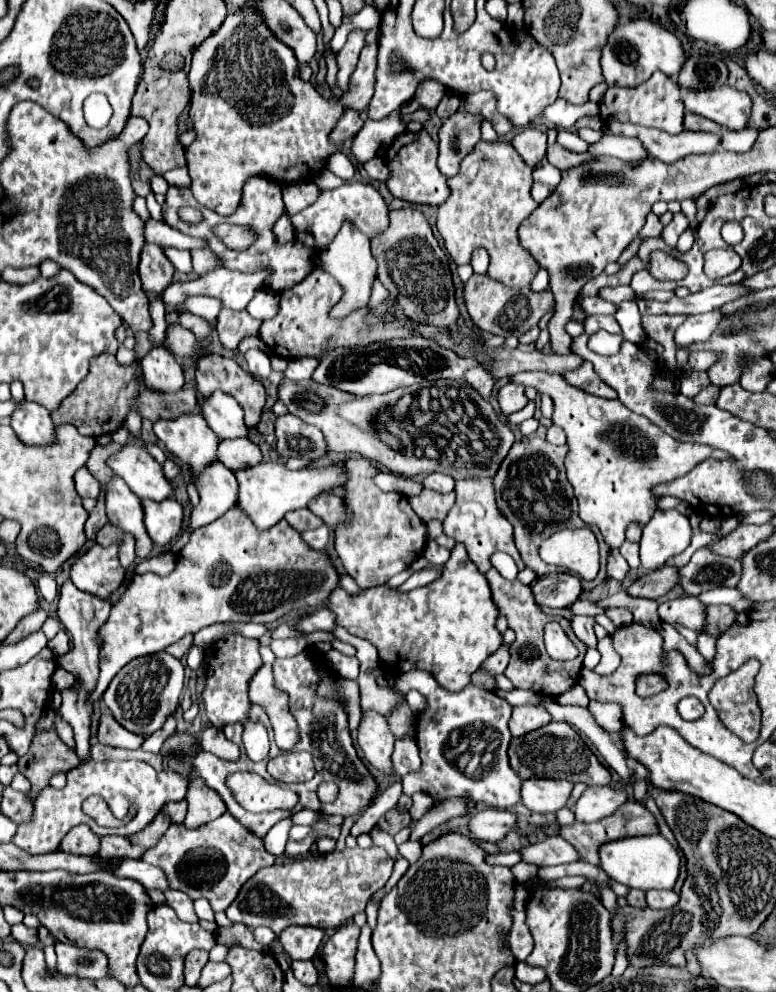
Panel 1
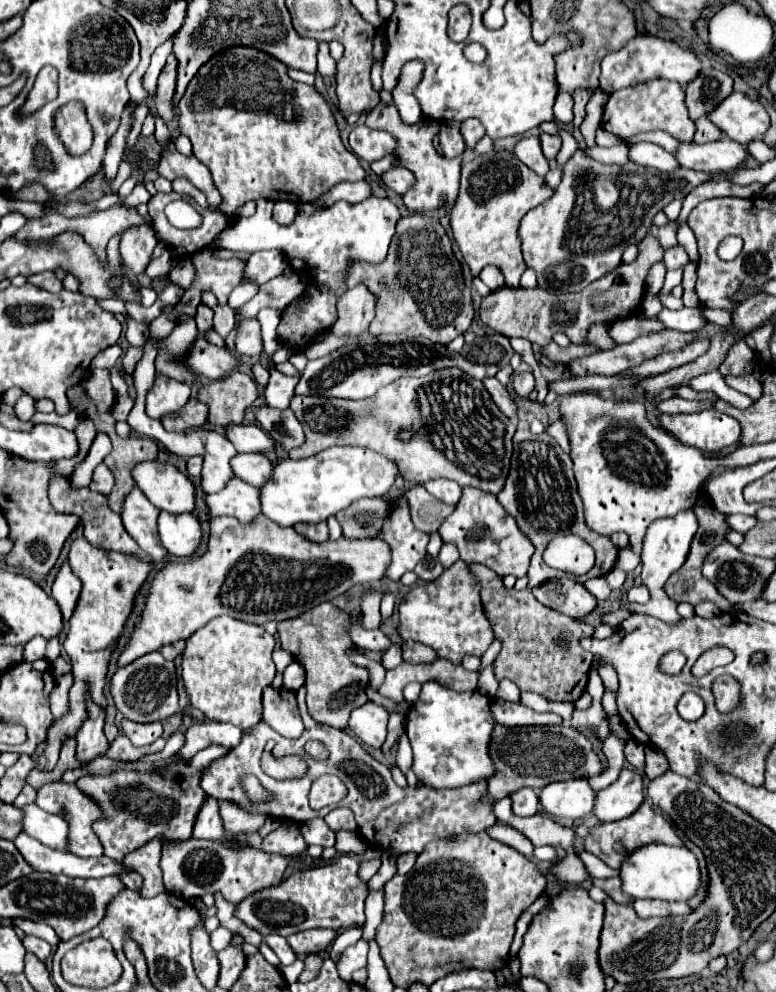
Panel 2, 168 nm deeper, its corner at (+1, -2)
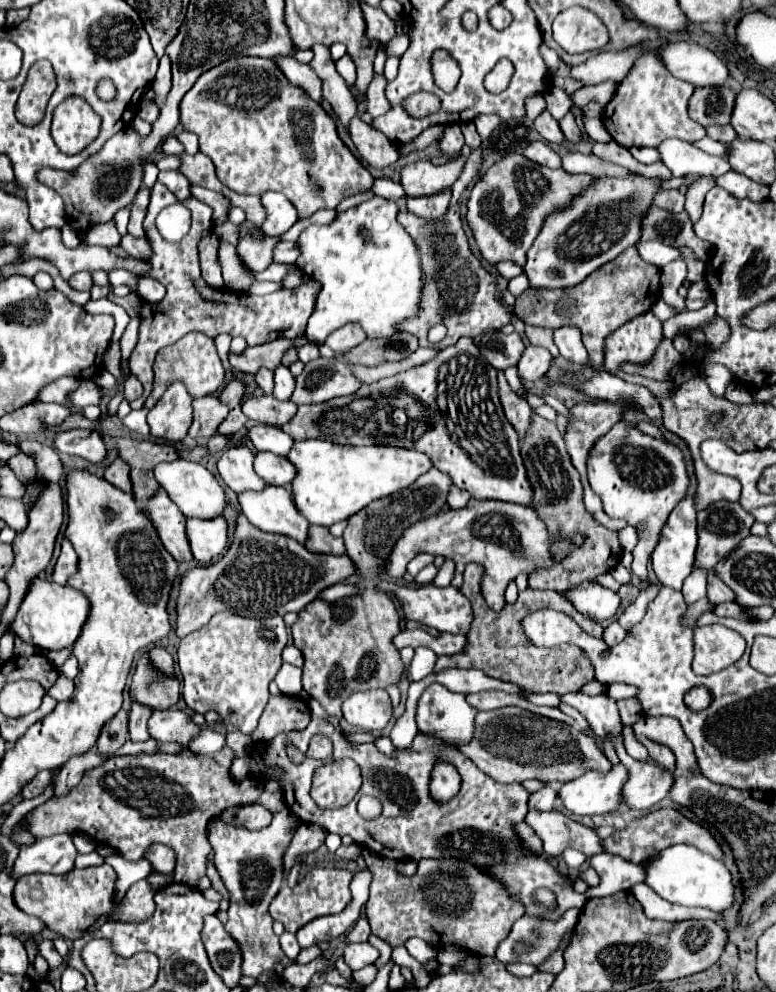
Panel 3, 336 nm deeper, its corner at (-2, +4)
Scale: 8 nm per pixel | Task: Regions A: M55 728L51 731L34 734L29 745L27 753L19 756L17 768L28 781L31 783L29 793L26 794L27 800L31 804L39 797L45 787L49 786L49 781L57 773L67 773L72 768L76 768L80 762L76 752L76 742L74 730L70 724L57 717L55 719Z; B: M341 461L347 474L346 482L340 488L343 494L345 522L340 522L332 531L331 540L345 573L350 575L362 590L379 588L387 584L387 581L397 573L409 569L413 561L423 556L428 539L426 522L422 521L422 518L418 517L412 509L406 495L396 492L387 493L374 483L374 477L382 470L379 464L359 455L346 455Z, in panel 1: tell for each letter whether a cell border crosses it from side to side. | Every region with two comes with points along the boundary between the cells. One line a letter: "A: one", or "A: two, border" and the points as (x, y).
A: two, border (54, 728), (59, 738), (67, 746), (75, 750)
B: one

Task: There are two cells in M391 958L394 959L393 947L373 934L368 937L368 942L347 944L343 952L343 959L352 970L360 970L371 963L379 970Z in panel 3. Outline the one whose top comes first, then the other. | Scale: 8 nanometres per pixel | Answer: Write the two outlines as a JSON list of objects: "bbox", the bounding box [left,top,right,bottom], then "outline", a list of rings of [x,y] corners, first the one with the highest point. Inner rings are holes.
[{"bbox":[368,934,394,970],"outline":[[[373,934],[368,937],[368,942],[380,952],[377,961],[375,961],[375,966],[378,970],[383,965],[386,965],[391,958],[394,959],[394,949],[388,942],[383,941],[383,939],[380,939],[380,937],[374,936]]]},{"bbox":[343,942,380,970],"outline":[[[370,942],[349,943],[343,952],[343,959],[352,970],[360,970],[377,961],[380,952]]]}]

